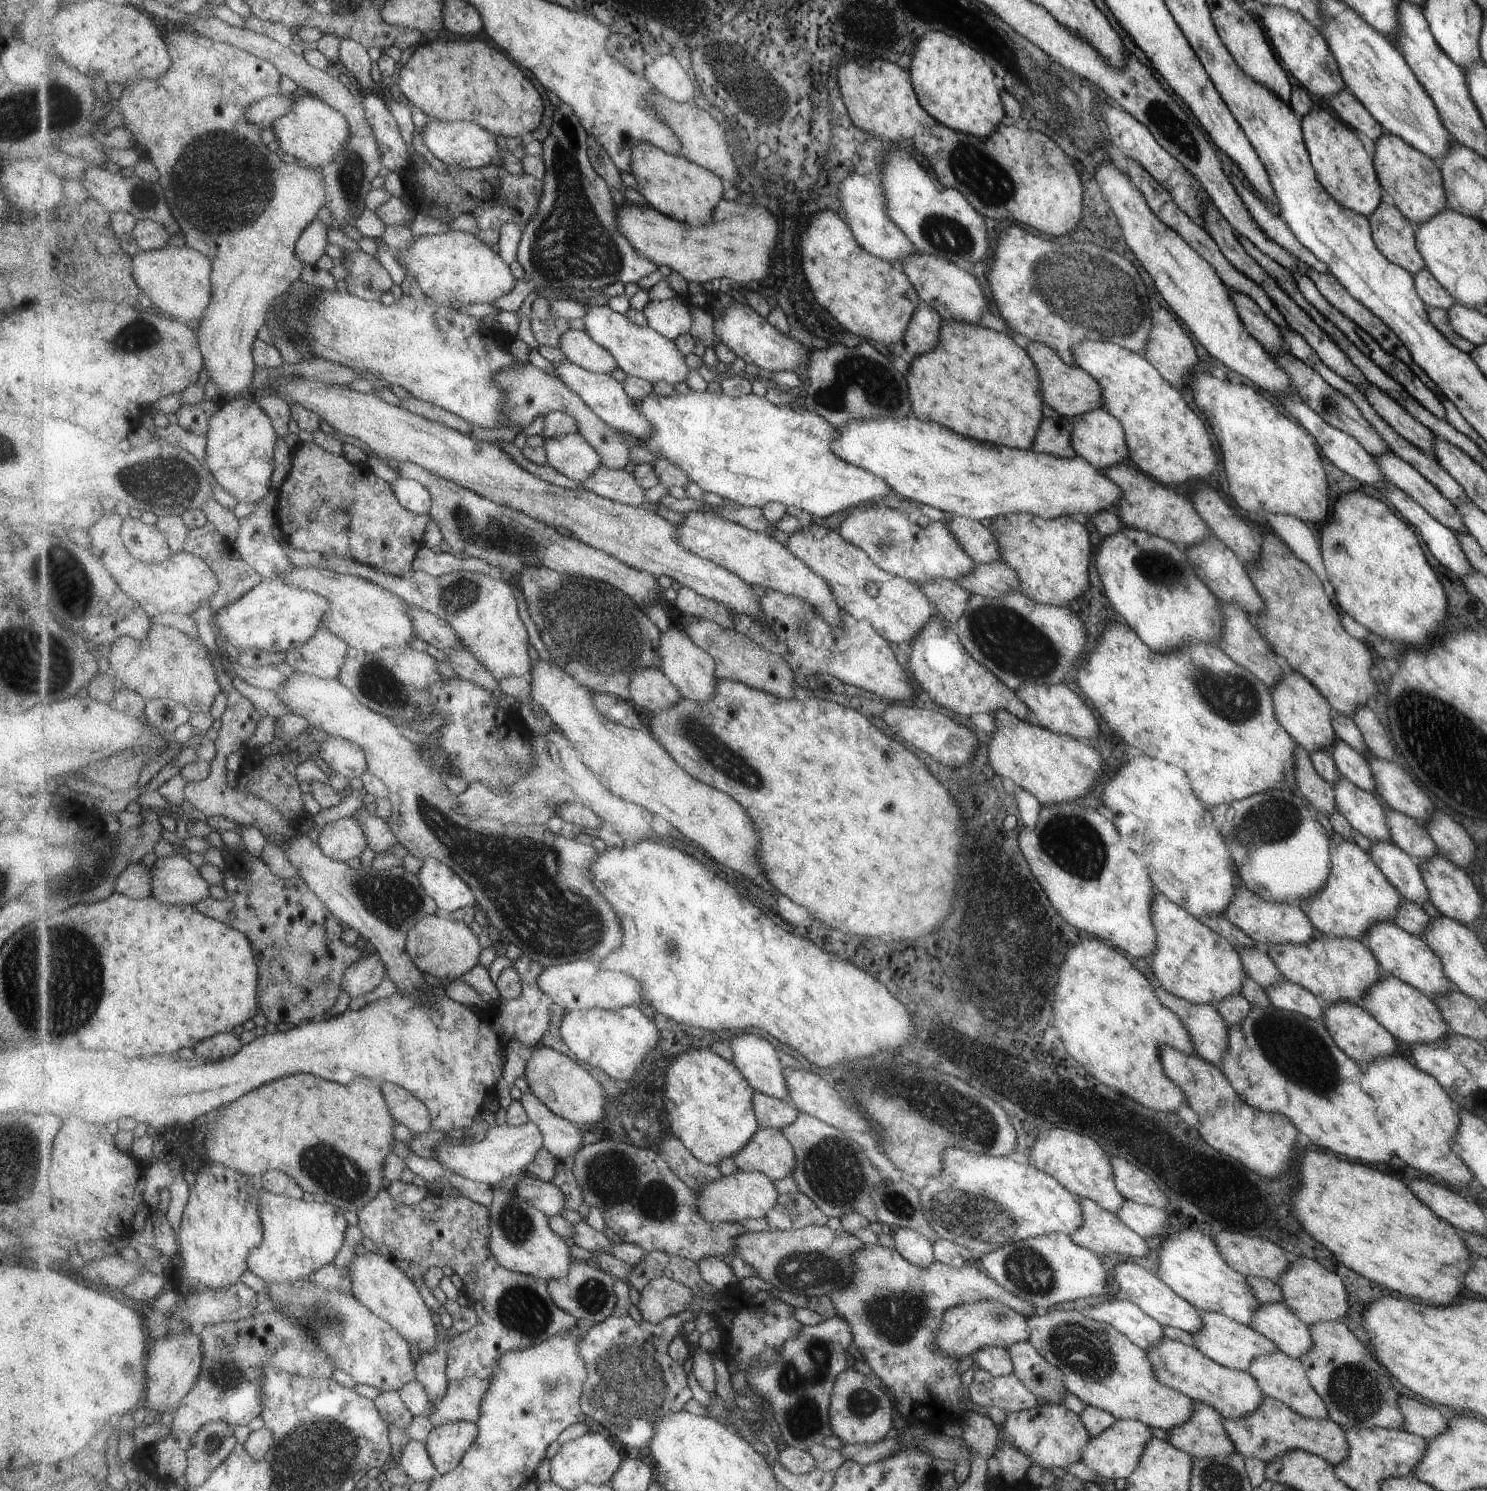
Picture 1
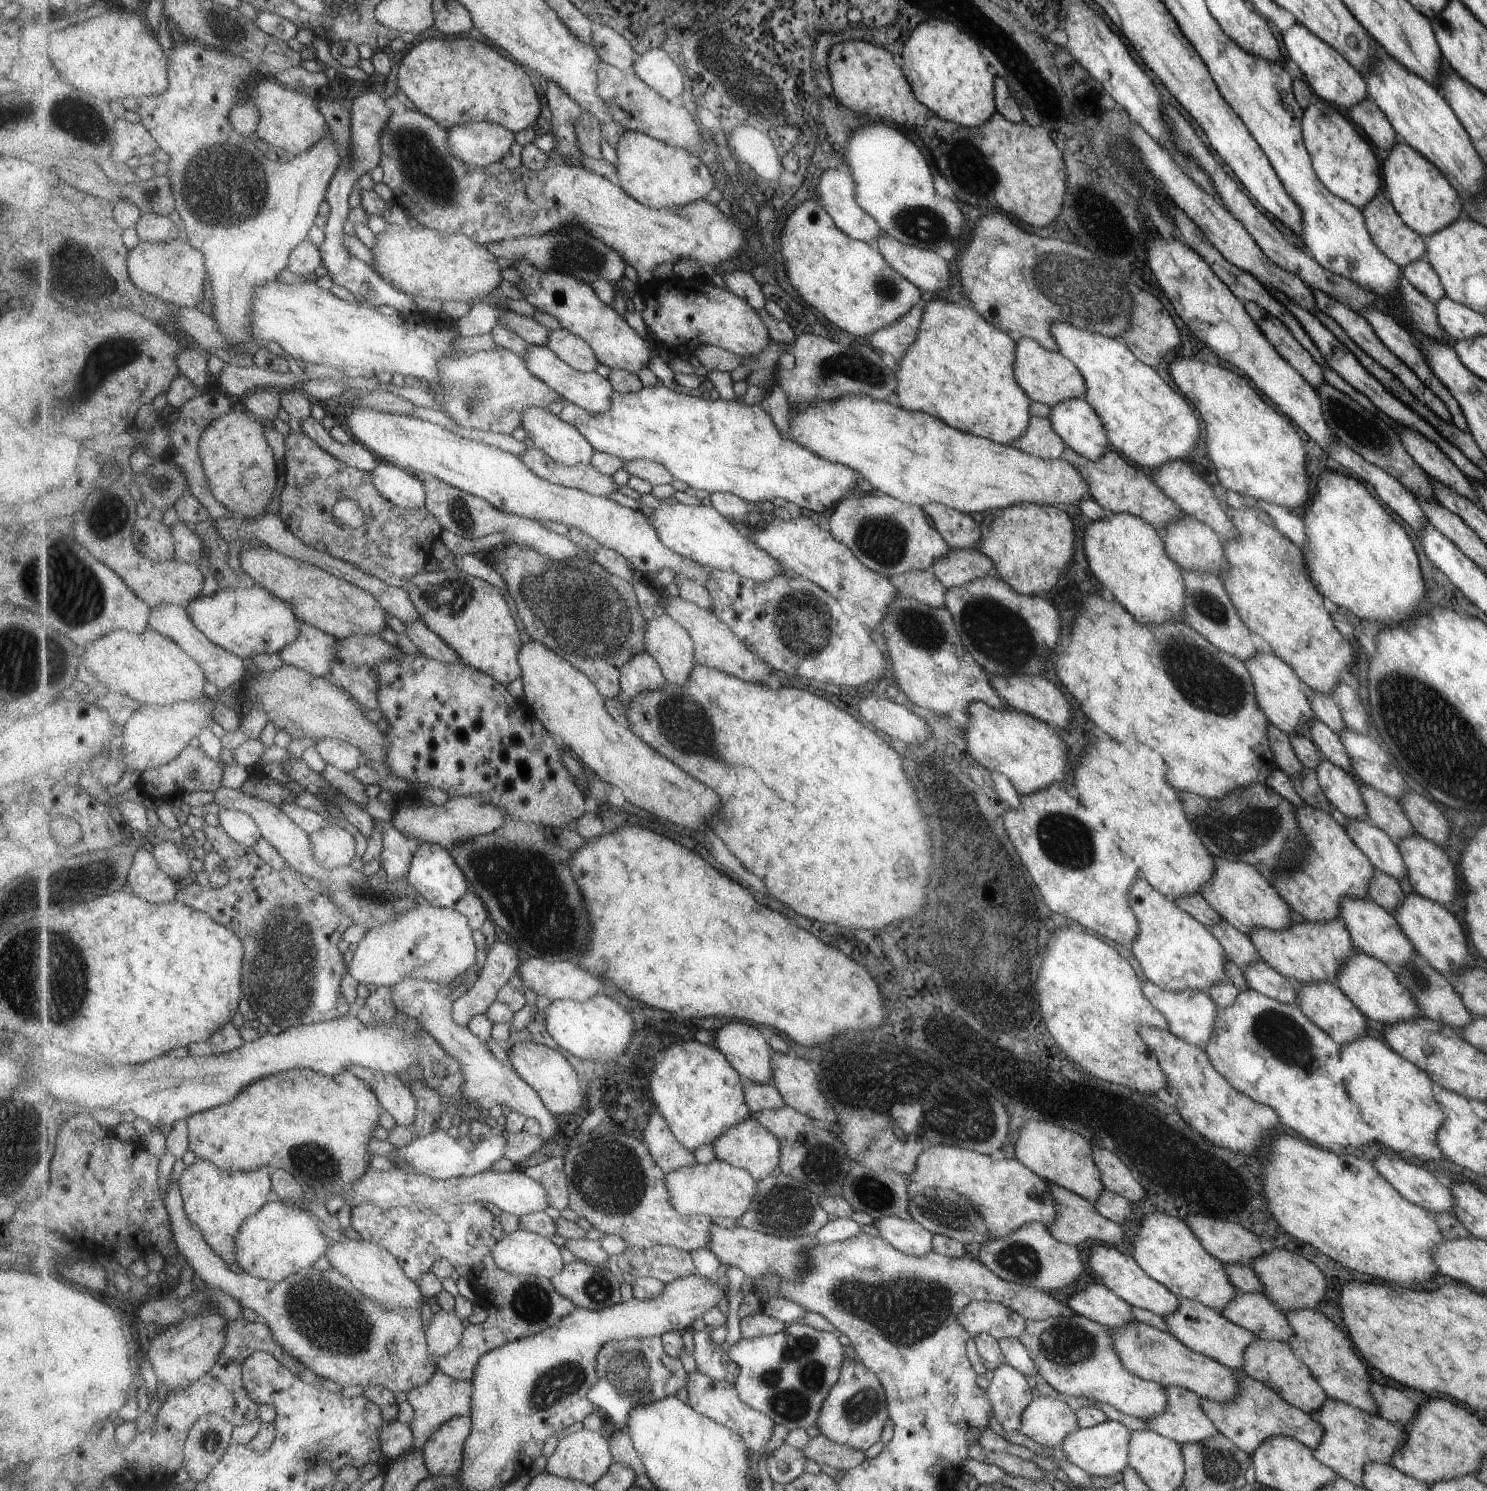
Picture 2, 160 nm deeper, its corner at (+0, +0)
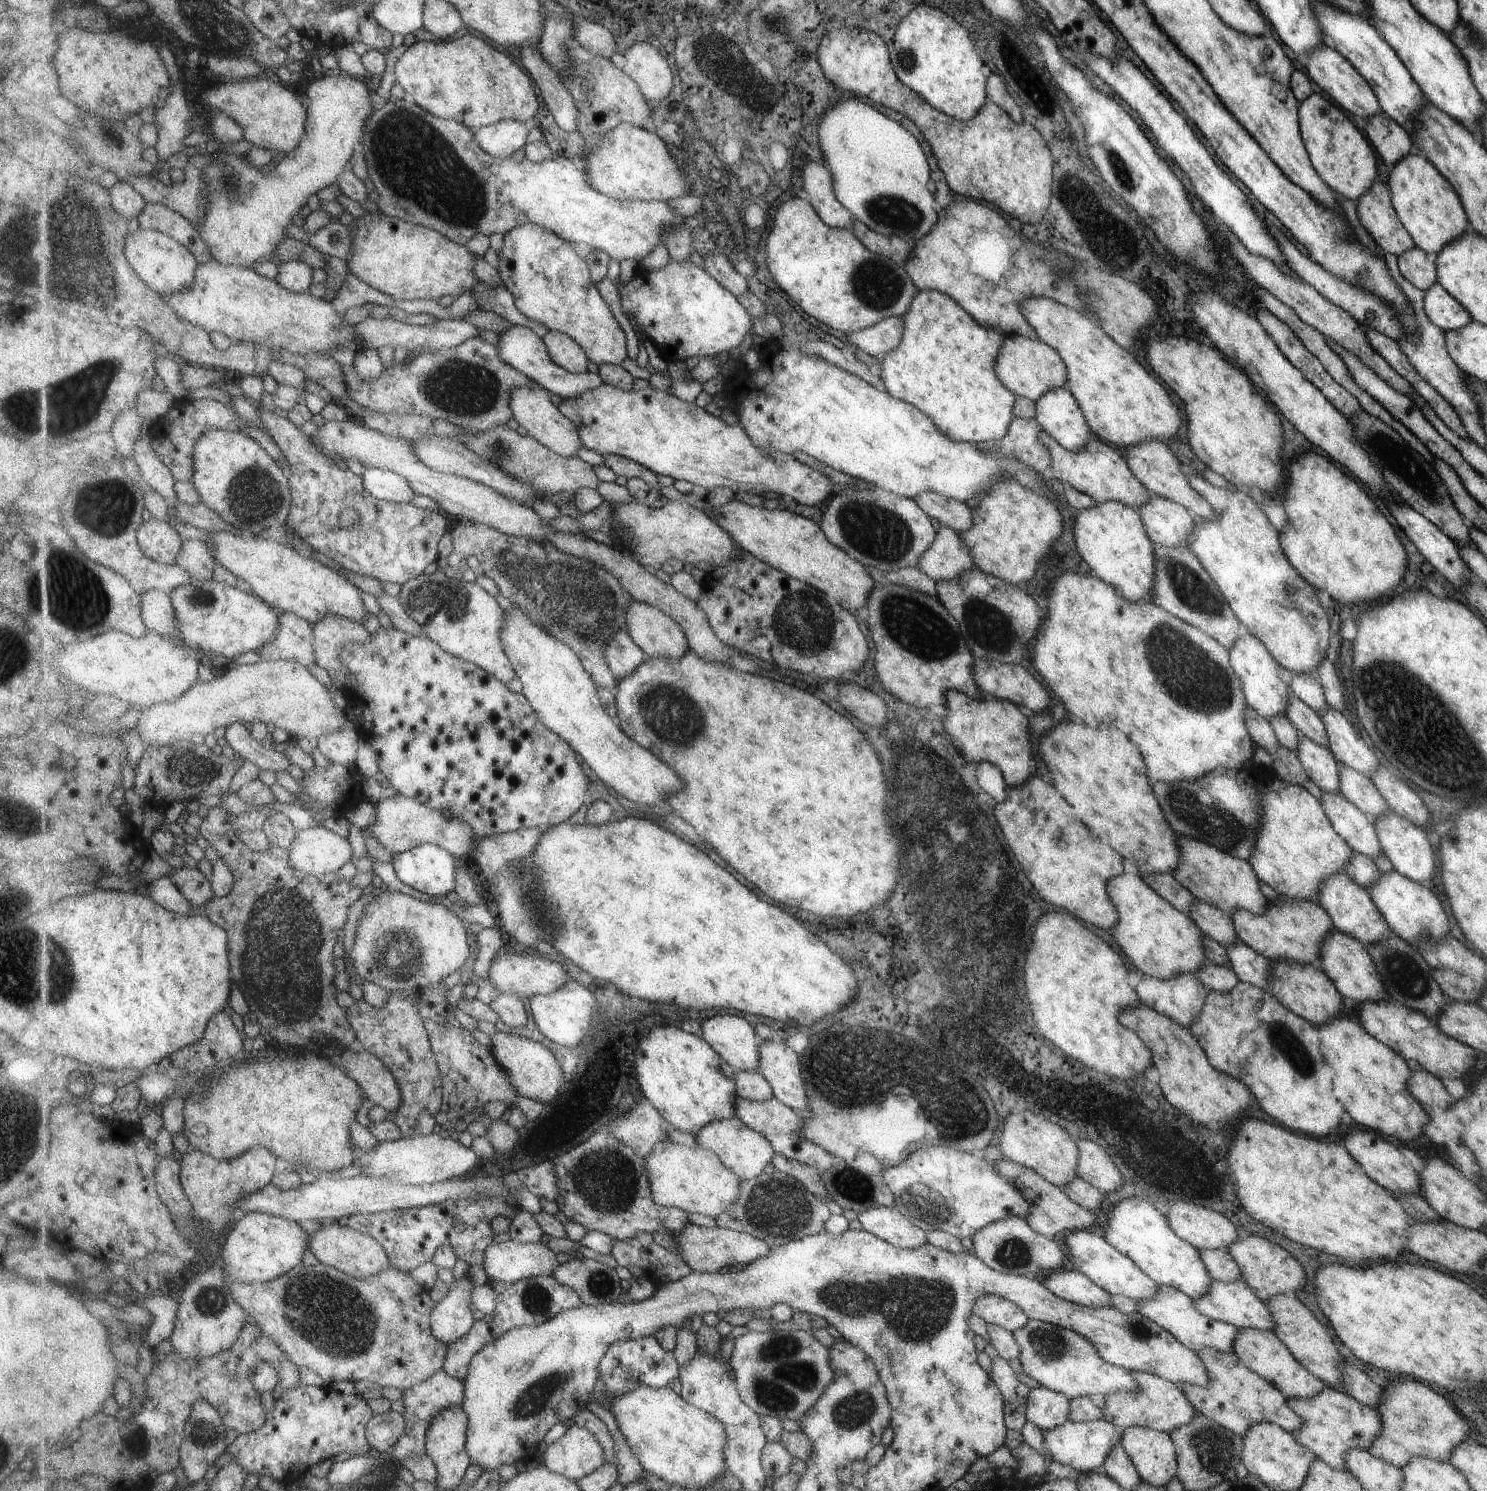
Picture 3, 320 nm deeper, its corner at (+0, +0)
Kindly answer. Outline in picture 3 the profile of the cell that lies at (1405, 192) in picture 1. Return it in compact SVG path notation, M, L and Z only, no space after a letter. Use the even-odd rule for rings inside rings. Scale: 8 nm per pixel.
M1412 151L1403 160L1399 160L1399 164L1390 168L1389 172L1386 184L1391 202L1403 228L1410 233L1415 247L1429 254L1438 254L1448 243L1463 235L1467 228L1467 218L1464 208L1461 208L1462 202L1459 202L1460 198L1457 198L1458 194L1455 194L1450 181L1425 156Z

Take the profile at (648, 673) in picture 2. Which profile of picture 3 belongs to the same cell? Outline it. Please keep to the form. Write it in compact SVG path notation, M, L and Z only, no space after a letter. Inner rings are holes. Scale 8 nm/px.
M627 631L616 632L604 648L609 668L619 679L629 676L650 656L631 638Z

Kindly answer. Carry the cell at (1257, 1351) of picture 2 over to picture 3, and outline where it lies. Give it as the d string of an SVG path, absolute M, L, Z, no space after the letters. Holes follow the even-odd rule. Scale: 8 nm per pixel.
M1241 1327L1232 1344L1232 1352L1248 1369L1270 1381L1285 1397L1309 1398L1315 1396L1325 1386L1319 1377L1307 1372L1307 1369L1303 1368L1303 1365L1295 1360L1294 1356L1291 1356L1290 1349L1279 1340L1278 1336L1275 1336L1273 1331Z

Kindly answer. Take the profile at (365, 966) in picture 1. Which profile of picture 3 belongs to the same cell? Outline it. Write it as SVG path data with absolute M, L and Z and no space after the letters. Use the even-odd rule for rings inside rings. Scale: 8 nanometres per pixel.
M387 889L374 897L366 906L366 913L357 927L356 943L352 952L355 972L365 981L378 984L390 993L405 989L423 990L433 987L445 980L447 976L451 976L455 970L459 970L471 956L467 925L468 922L465 919L461 919L443 904L422 902L411 895Z

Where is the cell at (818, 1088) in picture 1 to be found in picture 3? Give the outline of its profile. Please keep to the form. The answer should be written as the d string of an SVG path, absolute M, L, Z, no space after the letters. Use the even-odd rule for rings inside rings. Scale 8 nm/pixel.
M787 1040L761 1041L758 1071L770 1081L774 1096L789 1108L808 1112L810 1100L801 1070L800 1056Z

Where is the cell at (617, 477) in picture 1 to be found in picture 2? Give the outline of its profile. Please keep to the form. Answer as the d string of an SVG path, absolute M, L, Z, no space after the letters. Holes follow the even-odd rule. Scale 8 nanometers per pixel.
M535 445L518 456L537 476L556 485L565 485L574 489L583 489L595 496L604 497L615 492L619 485L610 476L599 472L591 464L579 463L567 466L557 462L542 448Z

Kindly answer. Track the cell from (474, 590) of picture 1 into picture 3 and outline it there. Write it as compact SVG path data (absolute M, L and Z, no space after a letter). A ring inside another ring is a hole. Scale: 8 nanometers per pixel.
M436 570L434 573L421 574L417 578L408 580L401 586L398 594L401 604L405 610L412 616L422 628L422 634L431 637L435 642L438 642L447 652L462 658L463 660L471 661L492 676L496 676L500 681L506 685L518 676L510 656L507 656L506 648L501 640L501 631L504 625L504 614L506 613L495 595L489 594L485 588L482 588L477 582L463 581L460 576L453 576L447 578L447 574L443 570Z

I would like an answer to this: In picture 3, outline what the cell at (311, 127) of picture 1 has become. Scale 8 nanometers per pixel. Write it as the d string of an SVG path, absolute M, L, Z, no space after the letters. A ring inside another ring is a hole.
M264 73L253 79L217 82L203 94L202 101L234 118L244 128L246 140L255 147L287 154L295 150L305 136L308 108L289 86Z

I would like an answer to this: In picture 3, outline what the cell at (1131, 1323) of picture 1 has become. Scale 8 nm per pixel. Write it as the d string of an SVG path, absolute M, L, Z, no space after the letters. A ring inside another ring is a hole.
M1059 1269L1042 1278L1040 1283L1055 1296L1063 1300L1085 1305L1089 1308L1110 1305L1109 1293L1095 1286L1083 1273L1075 1270Z

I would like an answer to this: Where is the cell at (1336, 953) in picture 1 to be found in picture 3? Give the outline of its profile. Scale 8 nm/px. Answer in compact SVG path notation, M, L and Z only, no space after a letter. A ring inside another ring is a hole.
M1277 896L1277 900L1267 902L1267 906L1262 913L1254 915L1247 909L1235 909L1229 916L1230 922L1234 928L1237 940L1252 948L1256 953L1264 956L1268 961L1273 962L1277 959L1285 959L1288 961L1297 961L1298 963L1315 964L1320 954L1320 944L1322 940L1333 930L1333 921L1327 914L1327 911L1321 908L1319 904L1313 900L1297 900L1287 899Z

